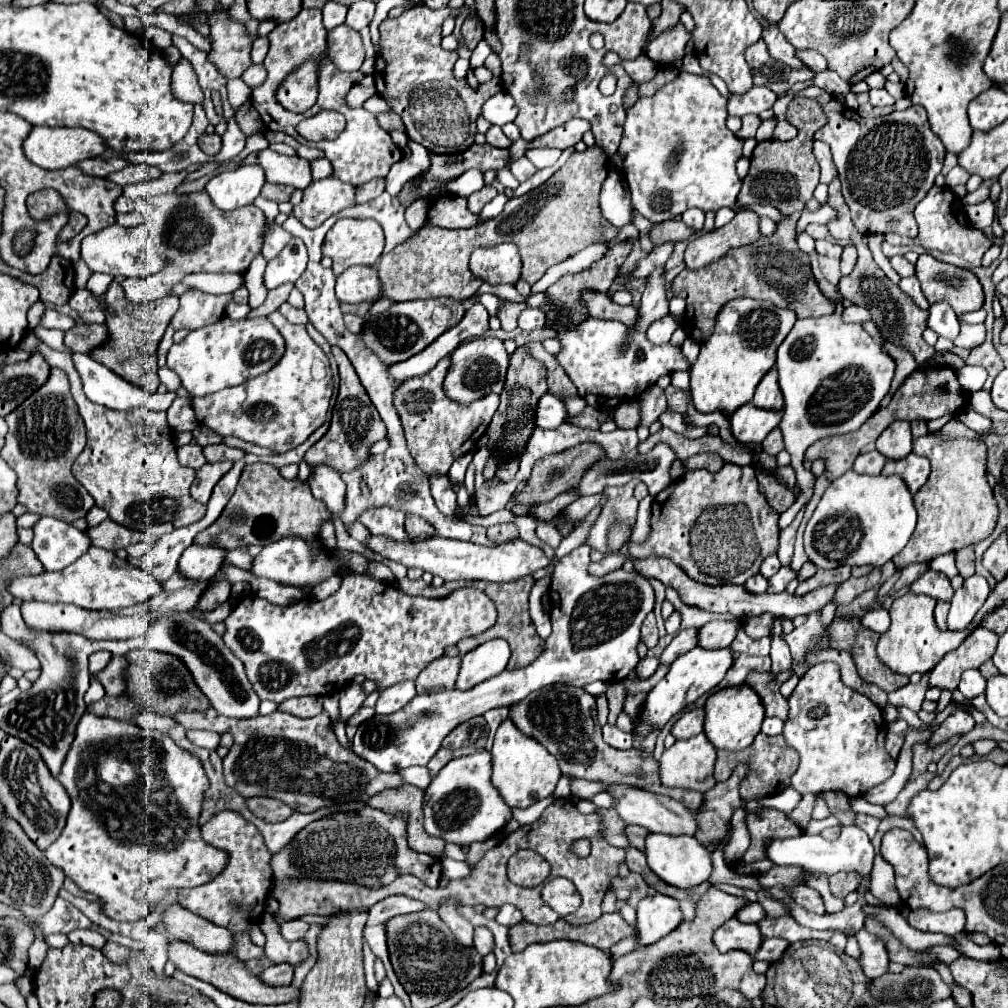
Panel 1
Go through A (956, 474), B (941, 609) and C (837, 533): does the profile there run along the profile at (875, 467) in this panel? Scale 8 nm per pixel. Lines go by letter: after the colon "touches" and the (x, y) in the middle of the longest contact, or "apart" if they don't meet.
A: apart
B: apart
C: touches (865, 473)

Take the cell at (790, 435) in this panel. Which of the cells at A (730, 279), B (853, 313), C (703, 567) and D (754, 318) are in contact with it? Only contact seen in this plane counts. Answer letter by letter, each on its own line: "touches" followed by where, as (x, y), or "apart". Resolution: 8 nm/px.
A: touches (815, 317)
B: touches (847, 321)
C: touches (778, 521)
D: touches (782, 342)

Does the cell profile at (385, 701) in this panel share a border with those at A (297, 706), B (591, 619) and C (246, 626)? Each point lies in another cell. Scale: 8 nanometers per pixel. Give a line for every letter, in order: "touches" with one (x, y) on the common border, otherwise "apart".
A: apart
B: touches (397, 709)
C: touches (396, 683)

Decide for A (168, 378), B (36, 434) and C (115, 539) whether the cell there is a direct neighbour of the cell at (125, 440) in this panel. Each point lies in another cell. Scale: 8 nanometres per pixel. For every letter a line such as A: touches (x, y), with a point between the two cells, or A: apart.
A: apart
B: touches (85, 434)
C: touches (123, 525)

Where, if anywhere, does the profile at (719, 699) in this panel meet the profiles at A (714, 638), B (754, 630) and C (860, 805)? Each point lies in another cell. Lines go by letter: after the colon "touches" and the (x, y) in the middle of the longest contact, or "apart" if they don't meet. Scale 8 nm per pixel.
A: apart
B: apart
C: apart

